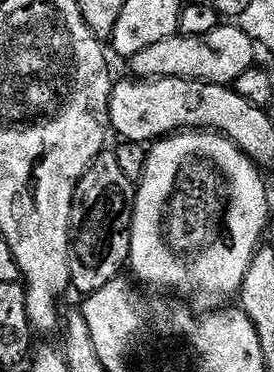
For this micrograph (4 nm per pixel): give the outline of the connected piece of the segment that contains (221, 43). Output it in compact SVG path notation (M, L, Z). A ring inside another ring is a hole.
M222 25L211 29L211 33L203 33L203 37L178 33L167 41L147 45L143 53L135 53L135 57L128 60L127 67L138 79L198 79L204 83L231 85L239 73L247 73L247 69L254 66L253 50L253 39L243 33L241 26Z

